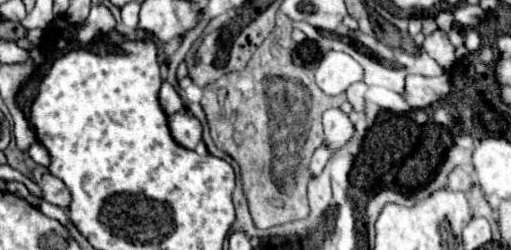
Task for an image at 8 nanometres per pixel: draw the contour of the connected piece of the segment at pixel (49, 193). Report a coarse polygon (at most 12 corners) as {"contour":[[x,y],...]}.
{"contour":[[51,173],[39,181],[43,199],[67,207],[71,195],[65,183]]}

